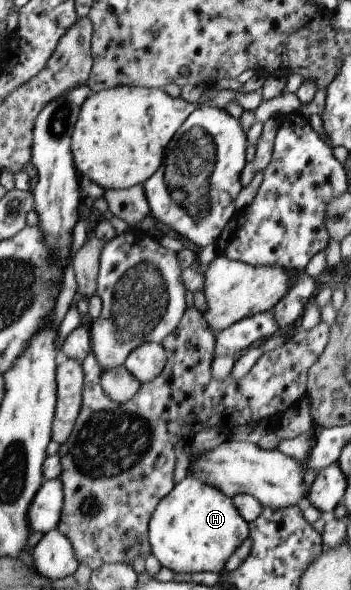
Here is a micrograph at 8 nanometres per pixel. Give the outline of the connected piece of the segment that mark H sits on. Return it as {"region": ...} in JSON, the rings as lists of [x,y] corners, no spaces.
{"region":[[[188,471],[184,478],[156,504],[147,523],[151,554],[161,567],[173,573],[214,572],[222,574],[225,561],[247,538],[248,525],[232,500]]]}

